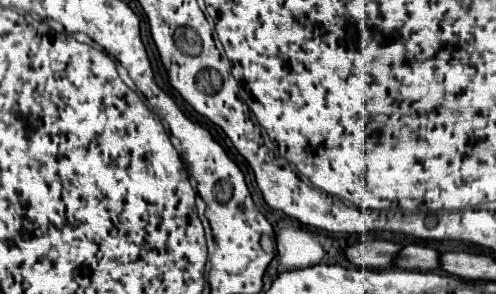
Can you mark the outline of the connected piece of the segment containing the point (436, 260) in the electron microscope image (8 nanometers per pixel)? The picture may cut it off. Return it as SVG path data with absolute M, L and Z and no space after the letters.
M408 245L400 251L400 257L396 257L394 267L416 269L416 271L434 271L440 267L440 253L432 247Z

